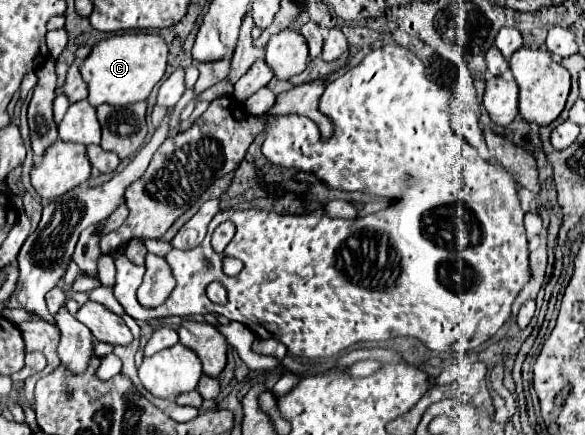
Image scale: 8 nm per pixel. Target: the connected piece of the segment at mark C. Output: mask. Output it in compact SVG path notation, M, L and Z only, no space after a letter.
M114 34L94 44L80 72L88 84L88 102L92 106L112 104L124 106L146 100L158 80L164 76L168 62L168 46L158 34Z

